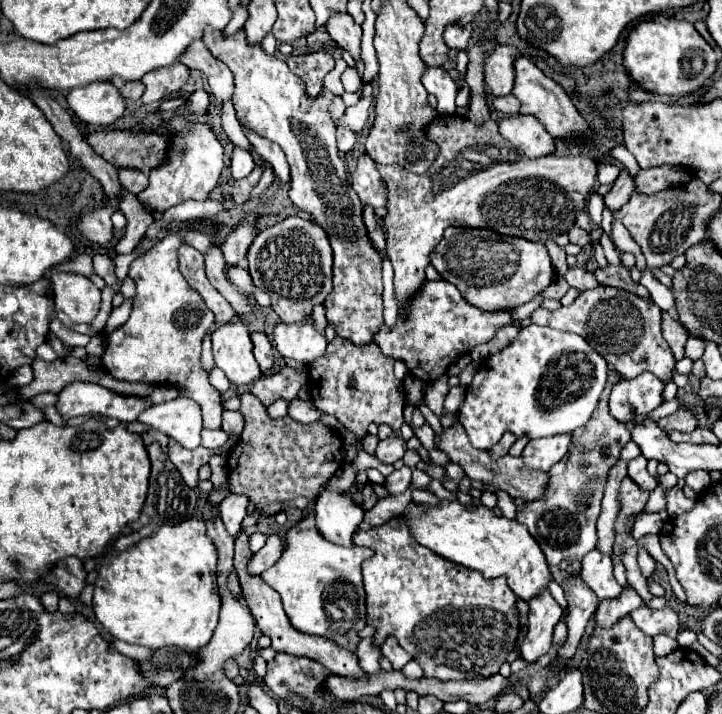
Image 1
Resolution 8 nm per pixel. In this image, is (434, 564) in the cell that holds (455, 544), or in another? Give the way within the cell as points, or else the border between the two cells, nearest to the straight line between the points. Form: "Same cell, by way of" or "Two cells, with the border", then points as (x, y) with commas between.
Two cells, with the border (418, 542), (455, 564), (471, 568)

